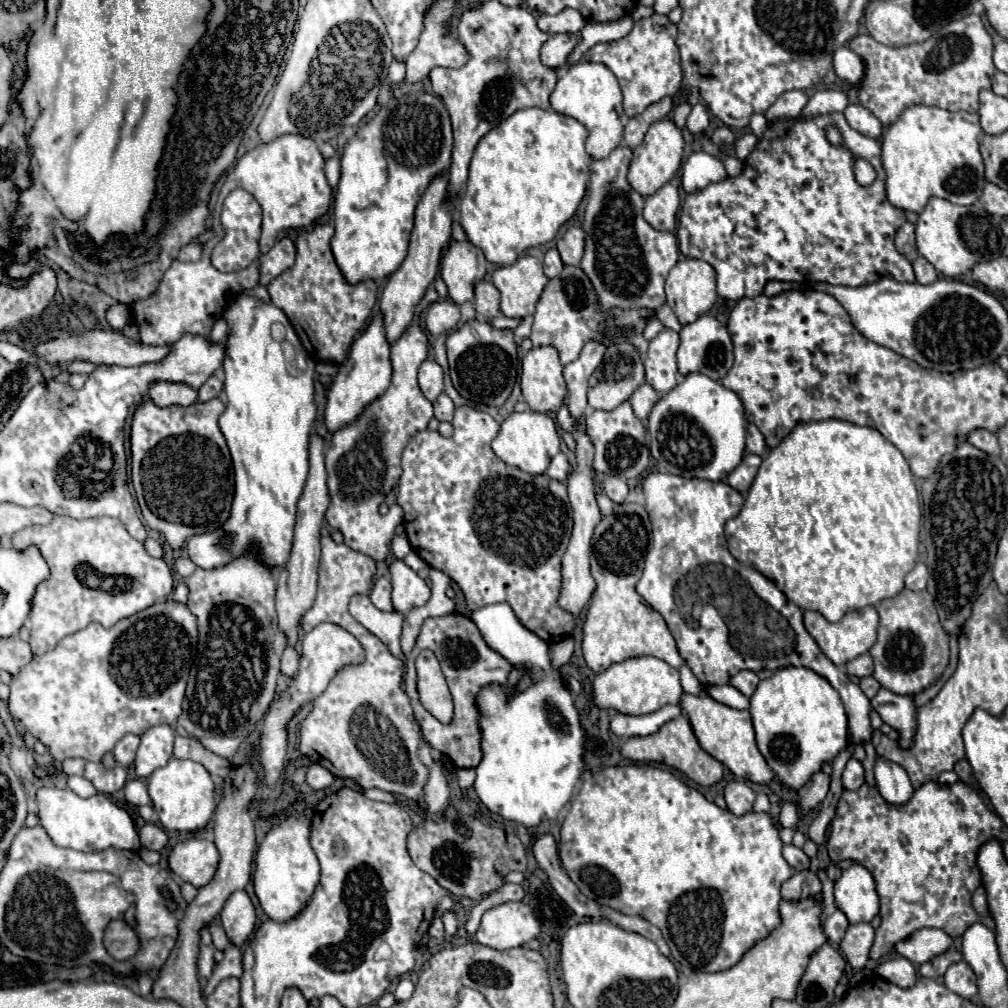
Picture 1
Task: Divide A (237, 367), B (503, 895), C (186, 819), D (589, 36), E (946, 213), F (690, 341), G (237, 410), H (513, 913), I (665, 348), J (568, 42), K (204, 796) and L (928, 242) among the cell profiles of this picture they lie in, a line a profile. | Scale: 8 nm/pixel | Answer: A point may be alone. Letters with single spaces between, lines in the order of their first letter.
A G
B
C K
D
E L
F
H
I
J

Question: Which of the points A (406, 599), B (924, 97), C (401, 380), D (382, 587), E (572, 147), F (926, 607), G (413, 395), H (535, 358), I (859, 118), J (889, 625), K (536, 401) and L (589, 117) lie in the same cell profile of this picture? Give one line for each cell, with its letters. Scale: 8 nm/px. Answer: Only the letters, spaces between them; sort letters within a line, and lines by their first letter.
A
B
C G
D
E
F J
H K
I
L

